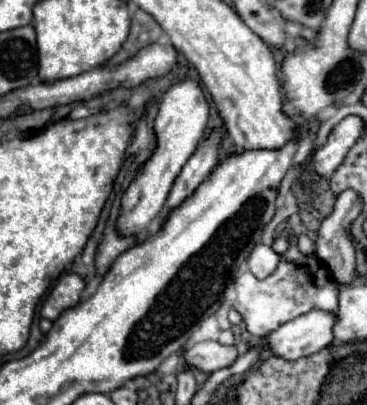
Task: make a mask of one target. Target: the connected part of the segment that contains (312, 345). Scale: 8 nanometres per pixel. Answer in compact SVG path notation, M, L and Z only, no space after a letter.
M326 311L300 315L270 331L266 335L266 347L286 361L308 357L332 343L334 319L336 315L326 315Z

